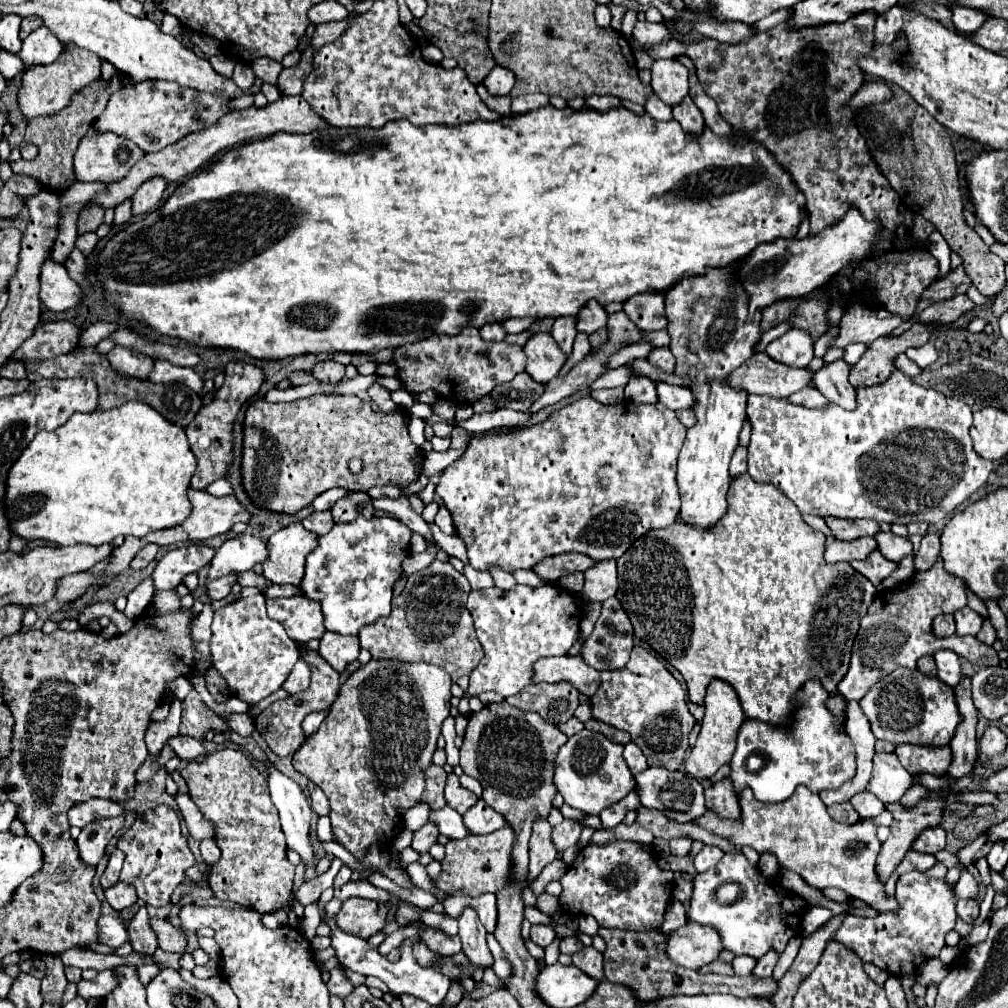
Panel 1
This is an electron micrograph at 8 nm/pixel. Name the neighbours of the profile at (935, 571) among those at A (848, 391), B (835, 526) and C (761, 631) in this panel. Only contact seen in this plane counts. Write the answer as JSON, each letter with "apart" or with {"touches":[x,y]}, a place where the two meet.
{"A":"apart","B":"apart","C":{"touches":[851,651]}}

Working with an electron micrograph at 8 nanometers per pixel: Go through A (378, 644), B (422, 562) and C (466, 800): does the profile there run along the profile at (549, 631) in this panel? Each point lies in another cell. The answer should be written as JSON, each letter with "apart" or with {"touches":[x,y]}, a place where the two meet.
{"A":{"touches":[475,633]},"B":"apart","C":"apart"}

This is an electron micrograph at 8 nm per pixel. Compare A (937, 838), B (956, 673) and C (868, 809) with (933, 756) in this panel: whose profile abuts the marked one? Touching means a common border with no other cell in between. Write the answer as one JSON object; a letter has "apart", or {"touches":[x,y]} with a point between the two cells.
{"A":"apart","B":"apart","C":"apart"}

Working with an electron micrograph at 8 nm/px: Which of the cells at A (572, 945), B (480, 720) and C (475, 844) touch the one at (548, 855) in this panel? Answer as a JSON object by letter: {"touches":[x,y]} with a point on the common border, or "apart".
{"A":"apart","B":{"touches":[528,844]},"C":"apart"}

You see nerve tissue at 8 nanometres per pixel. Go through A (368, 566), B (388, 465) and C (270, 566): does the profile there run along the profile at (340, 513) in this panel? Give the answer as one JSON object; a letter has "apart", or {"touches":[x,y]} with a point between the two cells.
{"A":{"touches":[355,518]},"B":{"touches":[357,491]},"C":"apart"}

